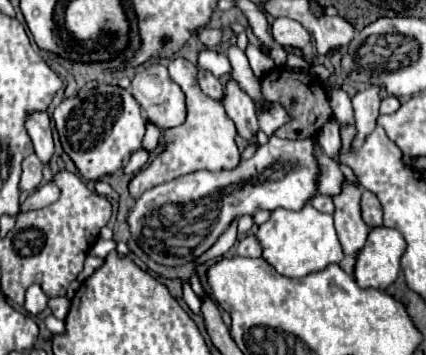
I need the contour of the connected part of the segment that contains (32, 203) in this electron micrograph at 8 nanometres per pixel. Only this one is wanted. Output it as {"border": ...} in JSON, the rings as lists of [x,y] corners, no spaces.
{"border":[[[48,182],[48,184],[44,184],[44,186],[36,188],[32,194],[28,194],[28,198],[20,204],[18,214],[22,214],[22,212],[30,212],[30,210],[36,210],[36,208],[44,208],[44,206],[56,202],[58,196],[60,196],[58,186],[52,184],[52,182]]]}

